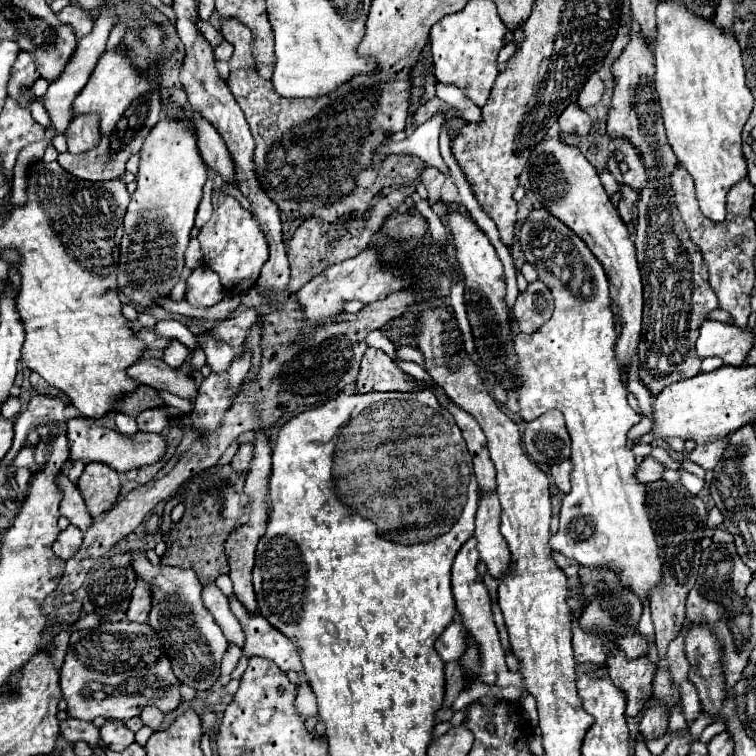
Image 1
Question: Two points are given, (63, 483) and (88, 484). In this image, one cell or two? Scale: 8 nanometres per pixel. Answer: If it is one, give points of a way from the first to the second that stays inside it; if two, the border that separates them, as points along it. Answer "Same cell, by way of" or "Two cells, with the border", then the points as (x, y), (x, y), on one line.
Two cells, with the border (76, 484), (78, 490), (81, 492), (84, 502), (86, 503), (86, 508), (88, 509), (88, 512), (90, 513), (90, 516), (93, 519)

